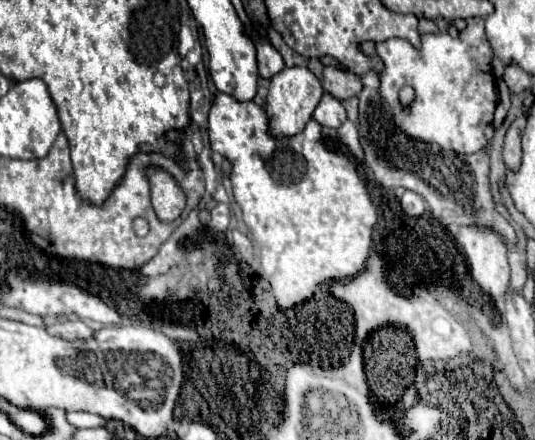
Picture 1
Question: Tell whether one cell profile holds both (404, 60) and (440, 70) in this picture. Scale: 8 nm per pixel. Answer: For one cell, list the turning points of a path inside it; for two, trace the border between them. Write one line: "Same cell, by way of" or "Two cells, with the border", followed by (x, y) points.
Same cell, by way of (409, 64)

